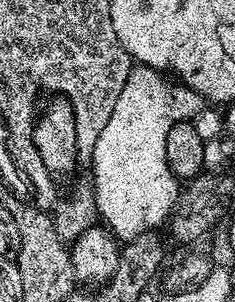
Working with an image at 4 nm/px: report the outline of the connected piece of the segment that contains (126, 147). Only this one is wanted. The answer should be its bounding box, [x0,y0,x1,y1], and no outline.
[89,65,205,241]

